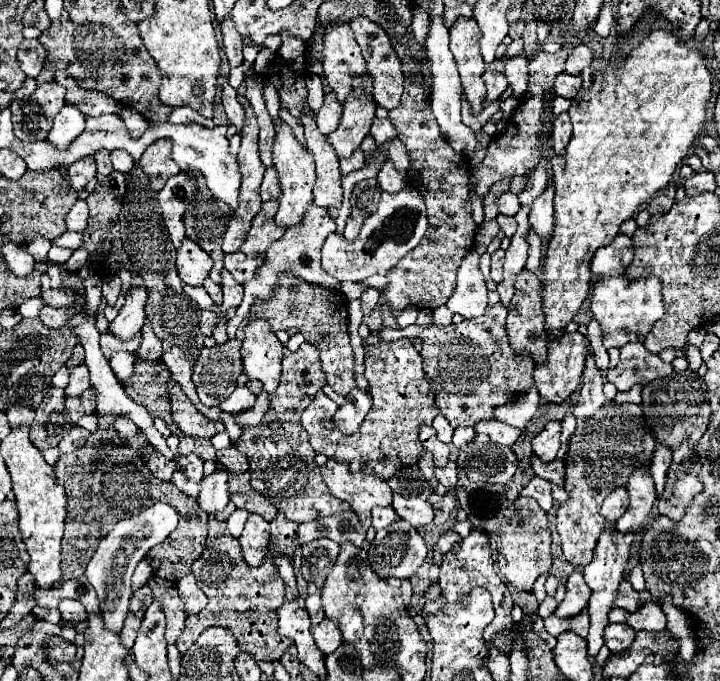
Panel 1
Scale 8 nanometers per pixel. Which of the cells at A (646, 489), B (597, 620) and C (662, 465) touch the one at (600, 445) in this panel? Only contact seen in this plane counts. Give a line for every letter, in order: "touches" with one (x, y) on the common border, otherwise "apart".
A: touches (633, 472)
B: touches (595, 545)
C: touches (652, 455)

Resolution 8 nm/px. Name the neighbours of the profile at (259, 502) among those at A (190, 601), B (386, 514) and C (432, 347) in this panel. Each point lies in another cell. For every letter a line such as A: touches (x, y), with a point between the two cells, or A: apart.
A: apart
B: apart
C: apart

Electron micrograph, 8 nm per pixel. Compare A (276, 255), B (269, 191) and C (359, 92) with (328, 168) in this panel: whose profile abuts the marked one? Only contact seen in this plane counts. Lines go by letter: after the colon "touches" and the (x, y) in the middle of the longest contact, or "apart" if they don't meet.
A: touches (320, 205)
B: apart
C: touches (332, 146)

